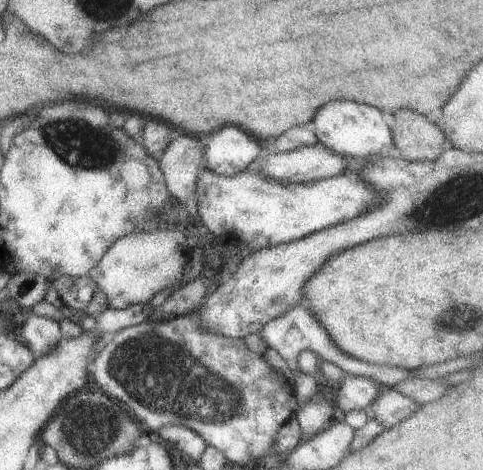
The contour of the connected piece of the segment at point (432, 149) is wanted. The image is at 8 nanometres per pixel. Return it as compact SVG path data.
M399 109L392 115L393 125L389 127L393 148L399 151L399 159L428 161L436 159L444 150L444 134L427 117L411 109Z

